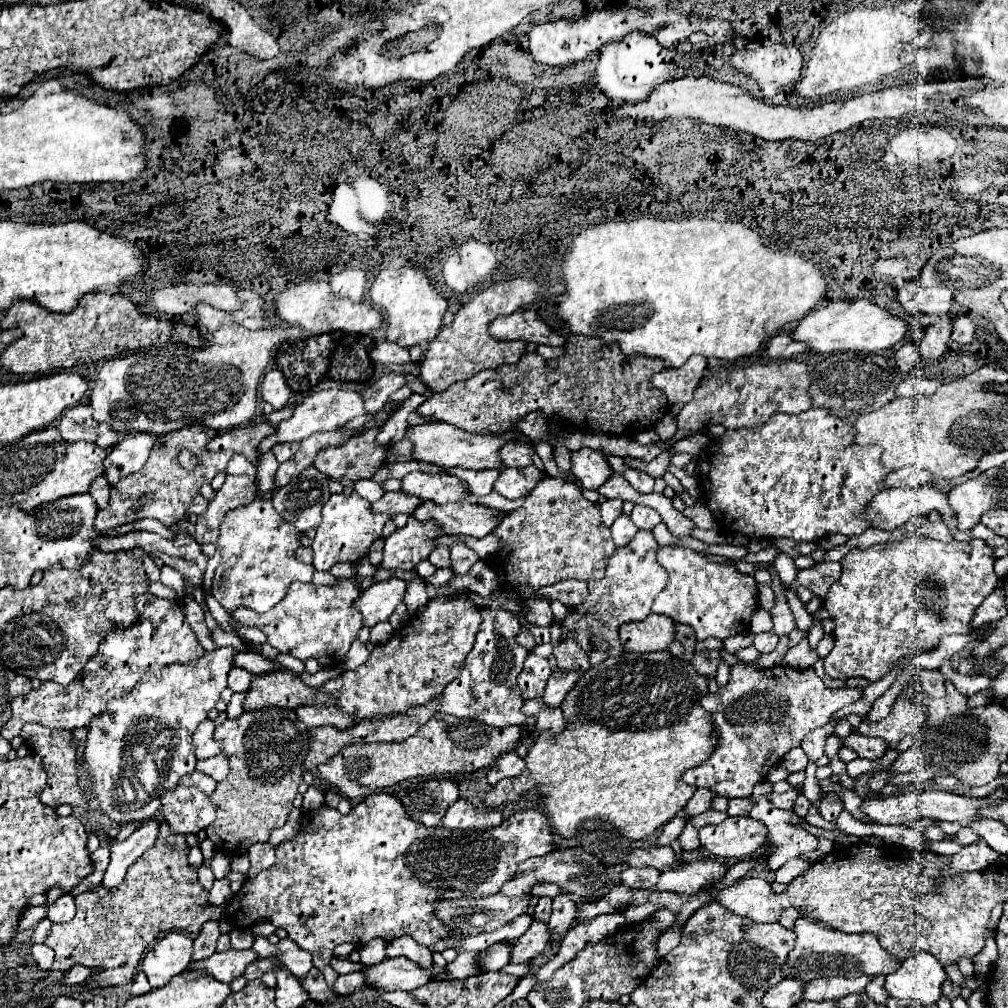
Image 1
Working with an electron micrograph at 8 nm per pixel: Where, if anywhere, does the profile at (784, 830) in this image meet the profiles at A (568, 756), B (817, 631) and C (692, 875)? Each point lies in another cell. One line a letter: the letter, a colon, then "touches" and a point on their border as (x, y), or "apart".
A: apart
B: apart
C: apart

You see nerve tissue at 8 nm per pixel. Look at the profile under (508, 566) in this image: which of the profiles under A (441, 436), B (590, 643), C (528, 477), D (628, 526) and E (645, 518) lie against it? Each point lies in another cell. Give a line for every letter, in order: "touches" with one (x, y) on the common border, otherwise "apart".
A: apart
B: touches (605, 568)
C: touches (535, 486)
D: touches (611, 537)
E: apart

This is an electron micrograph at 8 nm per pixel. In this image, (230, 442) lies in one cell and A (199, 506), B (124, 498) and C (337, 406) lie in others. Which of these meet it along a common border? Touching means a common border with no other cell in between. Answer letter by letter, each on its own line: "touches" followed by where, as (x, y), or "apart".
A: apart
B: touches (217, 450)
C: touches (263, 439)

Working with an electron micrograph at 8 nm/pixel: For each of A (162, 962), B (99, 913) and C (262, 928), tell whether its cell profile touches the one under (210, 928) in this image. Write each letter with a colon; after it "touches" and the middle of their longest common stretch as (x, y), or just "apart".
A: touches (192, 948)
B: touches (203, 925)
C: apart

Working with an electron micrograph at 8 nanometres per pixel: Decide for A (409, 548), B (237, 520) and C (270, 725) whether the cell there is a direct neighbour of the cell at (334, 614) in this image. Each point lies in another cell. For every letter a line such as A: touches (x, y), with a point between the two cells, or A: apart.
A: apart
B: touches (275, 604)
C: apart

